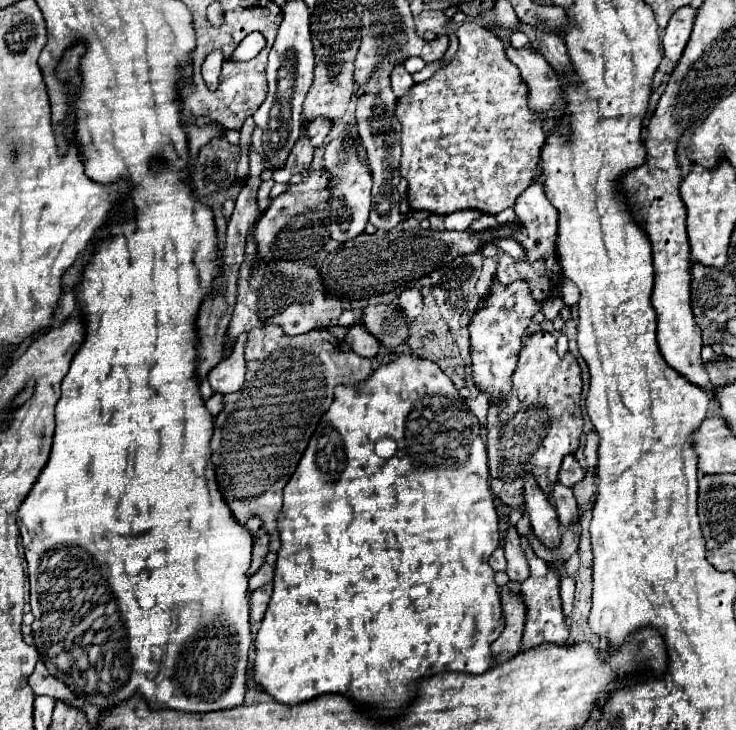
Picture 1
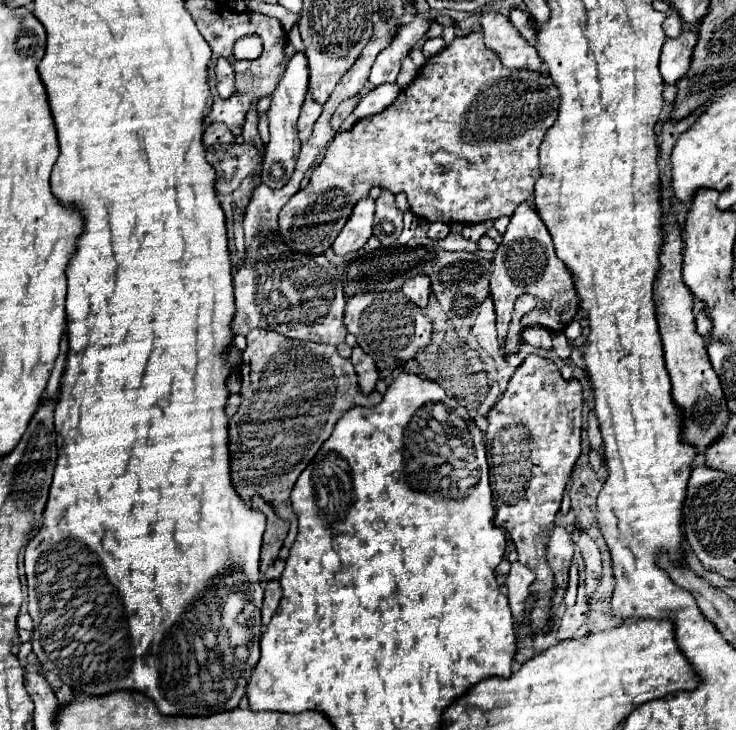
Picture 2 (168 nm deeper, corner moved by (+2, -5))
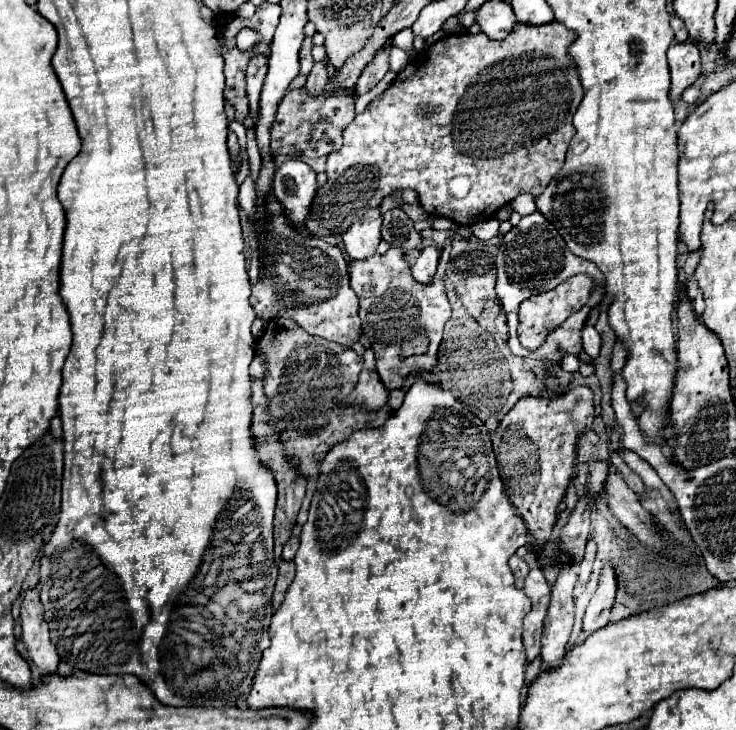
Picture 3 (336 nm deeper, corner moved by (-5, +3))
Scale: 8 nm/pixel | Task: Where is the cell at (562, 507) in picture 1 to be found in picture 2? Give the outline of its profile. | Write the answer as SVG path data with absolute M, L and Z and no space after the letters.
M579 532L575 544L583 552L583 560L585 560L585 580L591 582L593 586L597 586L599 580L601 580L601 552L599 552L597 544L585 532Z

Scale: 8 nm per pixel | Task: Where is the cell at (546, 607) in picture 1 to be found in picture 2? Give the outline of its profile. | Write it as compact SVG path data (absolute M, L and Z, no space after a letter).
M529 354L527 360L515 370L513 378L501 400L489 410L489 428L485 432L485 446L487 446L487 460L489 460L489 478L495 498L495 526L503 528L519 554L519 562L531 568L537 576L537 582L531 586L533 594L537 596L537 606L531 610L529 620L535 632L541 632L543 626L549 622L551 610L551 596L555 590L553 572L545 558L547 546L547 532L555 526L555 514L559 512L561 498L565 492L567 482L571 480L571 470L581 454L581 408L583 408L583 390L579 380L563 380L559 368L537 354Z

